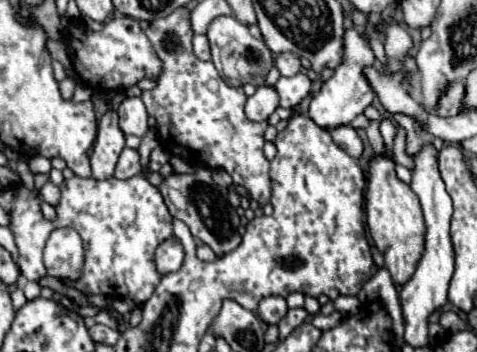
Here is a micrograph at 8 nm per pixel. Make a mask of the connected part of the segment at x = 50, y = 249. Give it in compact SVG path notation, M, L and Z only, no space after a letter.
M57 228L45 246L47 276L77 280L83 270L83 244L73 228Z

